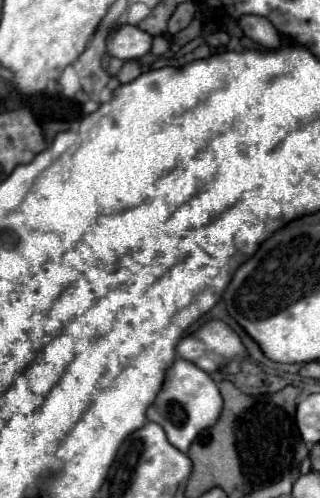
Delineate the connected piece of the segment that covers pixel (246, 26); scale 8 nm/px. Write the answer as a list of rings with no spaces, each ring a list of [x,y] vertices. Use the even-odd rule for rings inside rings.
[[[244,15],[240,19],[240,27],[242,27],[244,35],[250,37],[252,41],[256,41],[258,45],[262,45],[266,49],[280,47],[280,33],[274,29],[274,25],[268,19],[256,17],[256,15]]]

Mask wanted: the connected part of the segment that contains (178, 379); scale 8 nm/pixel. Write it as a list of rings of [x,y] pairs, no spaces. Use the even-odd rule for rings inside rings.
[[[176,359],[174,365],[166,371],[166,381],[160,389],[160,393],[156,395],[154,403],[148,407],[146,417],[148,421],[160,423],[168,435],[168,441],[180,449],[180,451],[188,451],[188,447],[192,445],[192,441],[196,439],[196,435],[206,429],[212,427],[222,411],[222,395],[218,391],[218,385],[214,383],[214,379],[202,371],[200,367],[196,367],[194,363],[186,361],[186,359]]]

